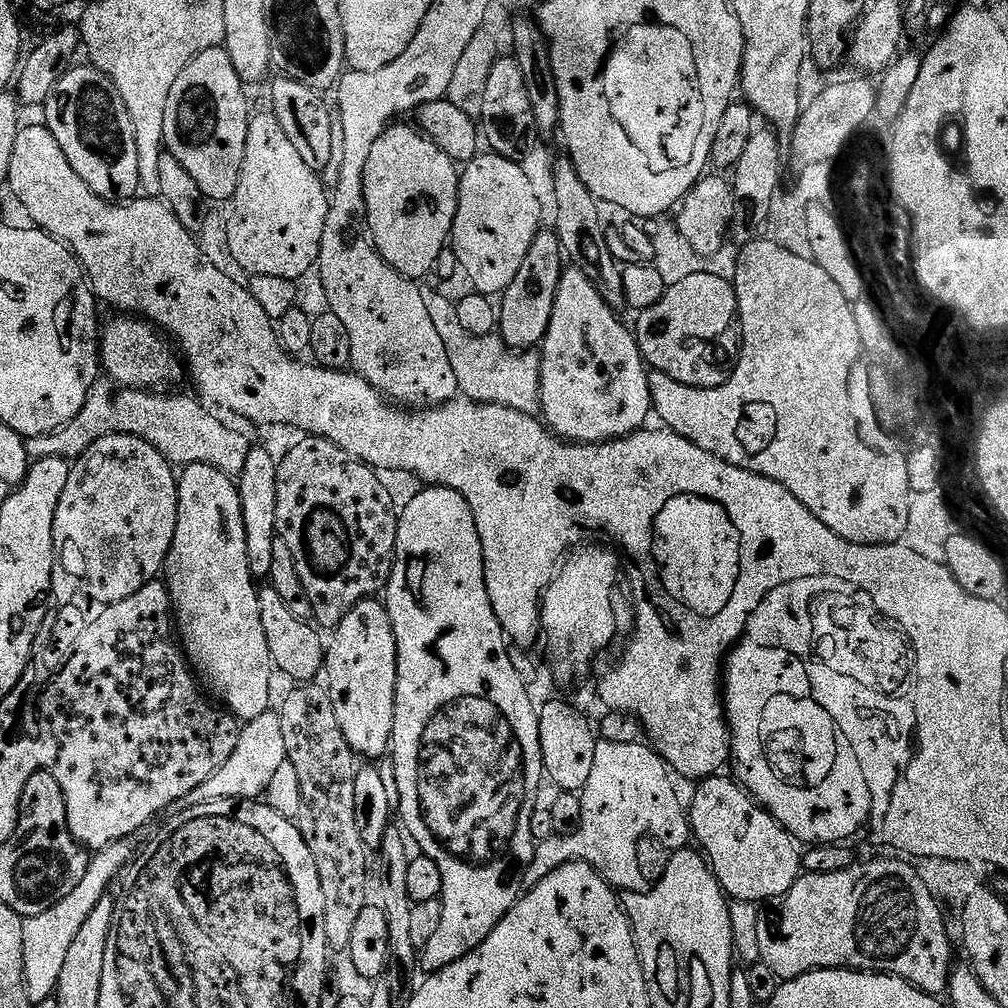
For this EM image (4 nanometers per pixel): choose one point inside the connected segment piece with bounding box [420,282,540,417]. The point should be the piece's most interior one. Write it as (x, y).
(488, 371)

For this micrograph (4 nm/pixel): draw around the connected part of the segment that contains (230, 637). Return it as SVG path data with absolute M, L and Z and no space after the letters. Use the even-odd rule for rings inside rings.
M209 464L187 465L187 467L185 467L183 471L179 473L176 489L178 490L178 526L174 530L174 542L172 543L172 545L170 546L170 550L168 551L168 559L166 561L166 576L168 572L168 577L166 577L166 583L168 586L168 594L172 598L172 607L174 609L174 624L175 624L175 627L178 629L179 639L182 641L182 651L193 673L195 673L195 675L199 677L199 679L202 681L203 687L207 689L207 691L211 693L211 695L215 697L215 699L219 701L219 703L223 705L223 707L227 709L227 711L231 712L232 715L236 717L237 721L247 722L247 721L253 720L254 718L258 718L259 716L263 714L264 711L266 711L265 705L267 704L264 704L264 703L267 702L268 695L270 695L272 692L272 672L274 673L274 665L272 663L272 659L270 658L270 650L266 646L266 634L262 630L262 614L260 613L260 593L258 591L258 584L252 575L250 566L248 565L248 555L246 554L246 526L244 525L244 519L242 518L242 502L240 501L240 490L239 490L237 481L233 479L233 477L227 476L226 473L224 473L222 470L218 470L217 468L215 468L214 466L210 466ZM259 680L260 680L260 685L258 685L256 688L256 692L257 692L256 700L258 703L264 704L264 705L252 704L252 684L258 683Z

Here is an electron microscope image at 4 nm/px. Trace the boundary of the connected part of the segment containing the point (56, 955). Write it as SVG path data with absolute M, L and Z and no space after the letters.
M127 839L115 840L113 844L99 849L89 859L86 874L61 900L51 904L42 914L34 914L24 920L22 930L22 950L24 951L24 989L29 1002L33 1006L39 1006L43 1000L53 997L58 978L62 974L62 965L66 962L66 953L70 951L70 945L74 938L78 938L78 930L82 930L82 922L90 916L90 910L94 908L108 891L108 883L115 881L133 857L133 850Z

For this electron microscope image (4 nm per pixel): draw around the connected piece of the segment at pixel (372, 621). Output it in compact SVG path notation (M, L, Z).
M367 598L359 600L355 606L342 618L342 622L336 625L331 633L332 641L326 644L326 676L328 672L328 680L326 679L326 687L330 694L330 702L334 702L334 715L338 717L338 726L342 726L342 734L346 734L346 742L351 746L357 757L364 758L369 756L369 761L376 762L382 756L389 755L390 745L392 742L392 731L394 730L394 710L396 709L396 639L394 638L394 630L392 623L388 617L387 607L383 603L379 604L379 599Z

